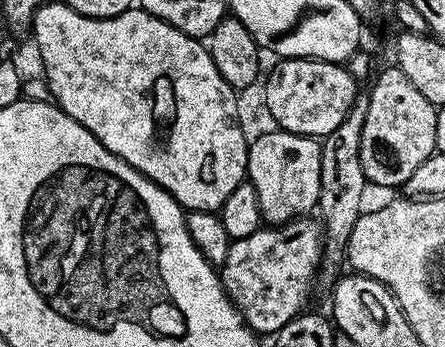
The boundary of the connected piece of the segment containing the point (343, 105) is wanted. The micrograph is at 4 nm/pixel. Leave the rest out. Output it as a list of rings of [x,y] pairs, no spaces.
[[[289,57],[279,62],[272,78],[264,85],[264,105],[268,113],[286,133],[323,139],[346,119],[358,96],[358,82],[343,64],[314,61],[311,57]]]

